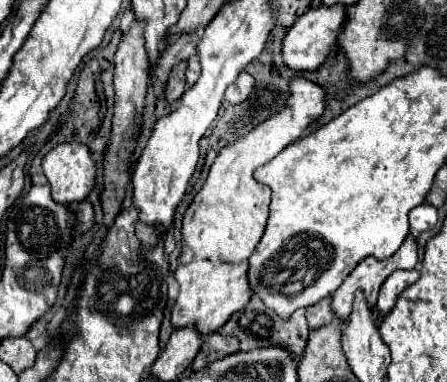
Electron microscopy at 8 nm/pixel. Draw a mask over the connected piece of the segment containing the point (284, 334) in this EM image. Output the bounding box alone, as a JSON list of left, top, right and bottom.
[220,294,310,358]

